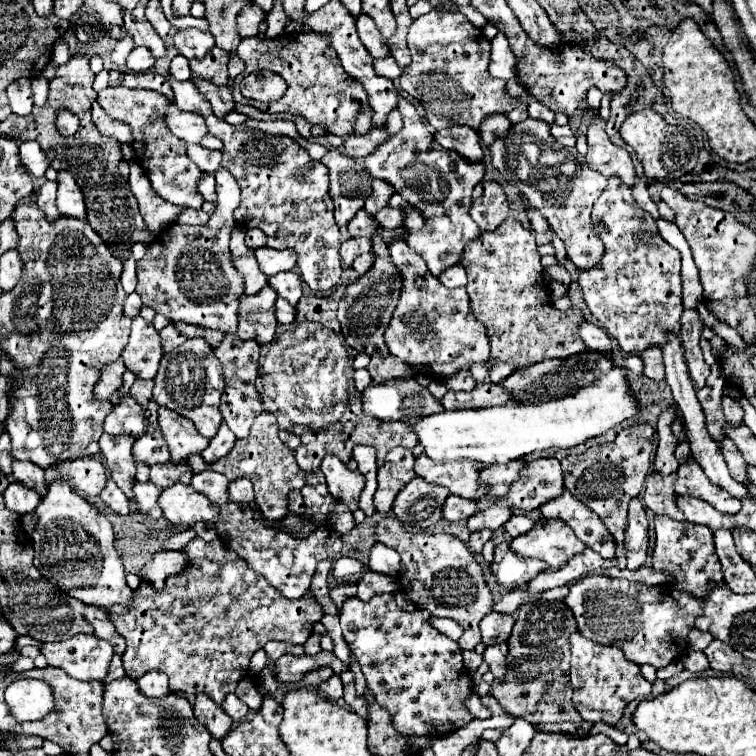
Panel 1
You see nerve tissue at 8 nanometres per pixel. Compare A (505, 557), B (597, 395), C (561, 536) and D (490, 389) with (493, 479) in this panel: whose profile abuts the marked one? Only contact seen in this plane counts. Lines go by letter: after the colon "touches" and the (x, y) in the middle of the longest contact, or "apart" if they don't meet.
A: apart
B: touches (506, 462)
C: apart
D: apart

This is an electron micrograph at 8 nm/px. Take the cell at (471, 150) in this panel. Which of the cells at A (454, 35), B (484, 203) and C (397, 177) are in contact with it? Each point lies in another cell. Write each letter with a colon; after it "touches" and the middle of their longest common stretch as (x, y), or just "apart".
A: touches (466, 125)
B: apart
C: touches (454, 151)

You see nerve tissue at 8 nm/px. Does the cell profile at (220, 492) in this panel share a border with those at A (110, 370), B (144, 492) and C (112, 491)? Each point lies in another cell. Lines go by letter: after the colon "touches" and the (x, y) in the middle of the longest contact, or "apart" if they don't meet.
A: apart
B: apart
C: apart

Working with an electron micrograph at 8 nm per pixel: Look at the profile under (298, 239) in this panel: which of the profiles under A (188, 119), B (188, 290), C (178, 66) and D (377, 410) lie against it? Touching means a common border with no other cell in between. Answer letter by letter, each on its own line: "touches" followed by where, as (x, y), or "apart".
A: touches (193, 112)
B: touches (239, 188)
C: touches (178, 79)
D: apart

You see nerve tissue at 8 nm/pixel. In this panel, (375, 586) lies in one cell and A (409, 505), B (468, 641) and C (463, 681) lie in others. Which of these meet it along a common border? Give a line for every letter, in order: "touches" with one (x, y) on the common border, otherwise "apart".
A: apart
B: touches (398, 583)
C: touches (372, 596)

